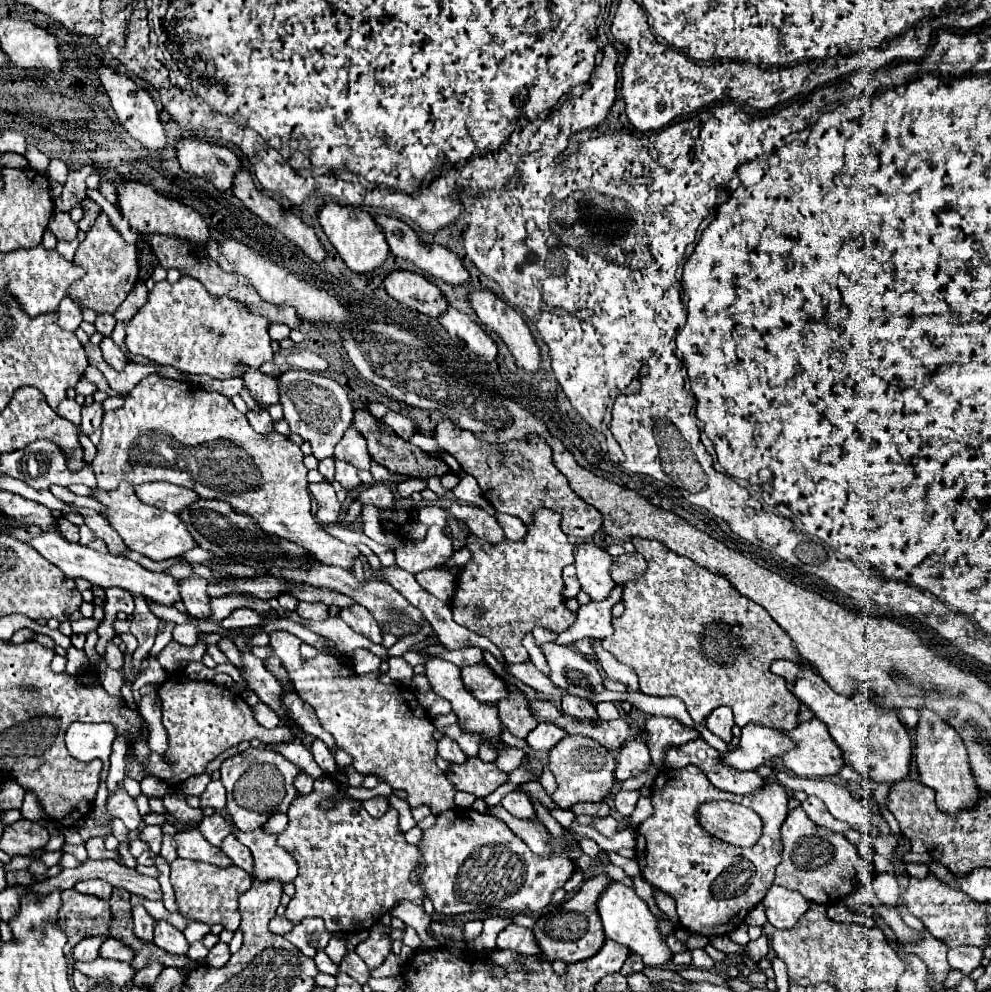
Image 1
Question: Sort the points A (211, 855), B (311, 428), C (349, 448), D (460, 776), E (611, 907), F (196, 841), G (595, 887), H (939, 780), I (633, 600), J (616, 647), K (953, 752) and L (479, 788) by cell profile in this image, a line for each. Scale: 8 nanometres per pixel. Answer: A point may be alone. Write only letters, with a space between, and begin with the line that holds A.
A F
B
C
D L
E
G
H K
I J

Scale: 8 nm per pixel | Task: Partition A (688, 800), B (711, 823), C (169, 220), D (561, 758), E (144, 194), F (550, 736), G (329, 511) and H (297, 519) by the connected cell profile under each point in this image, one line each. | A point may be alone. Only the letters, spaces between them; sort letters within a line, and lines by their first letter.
A
B
C E
D
F
G
H

